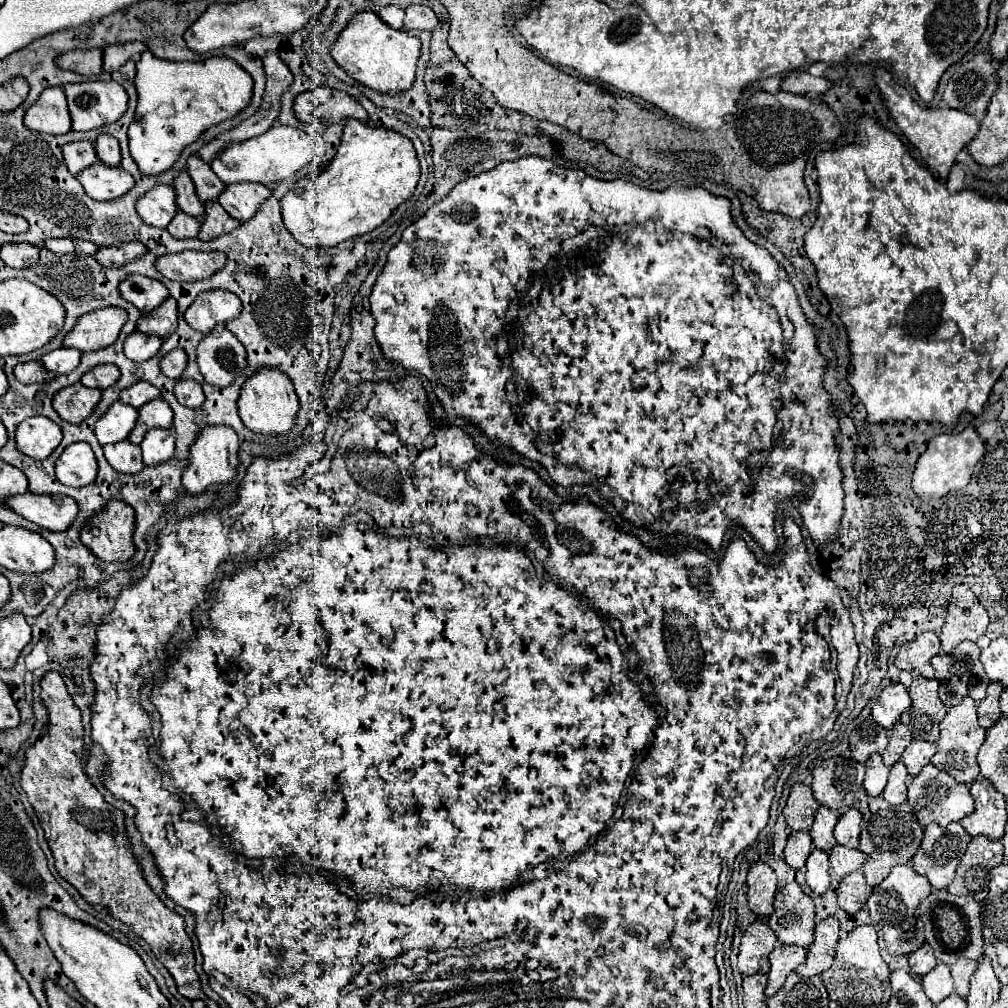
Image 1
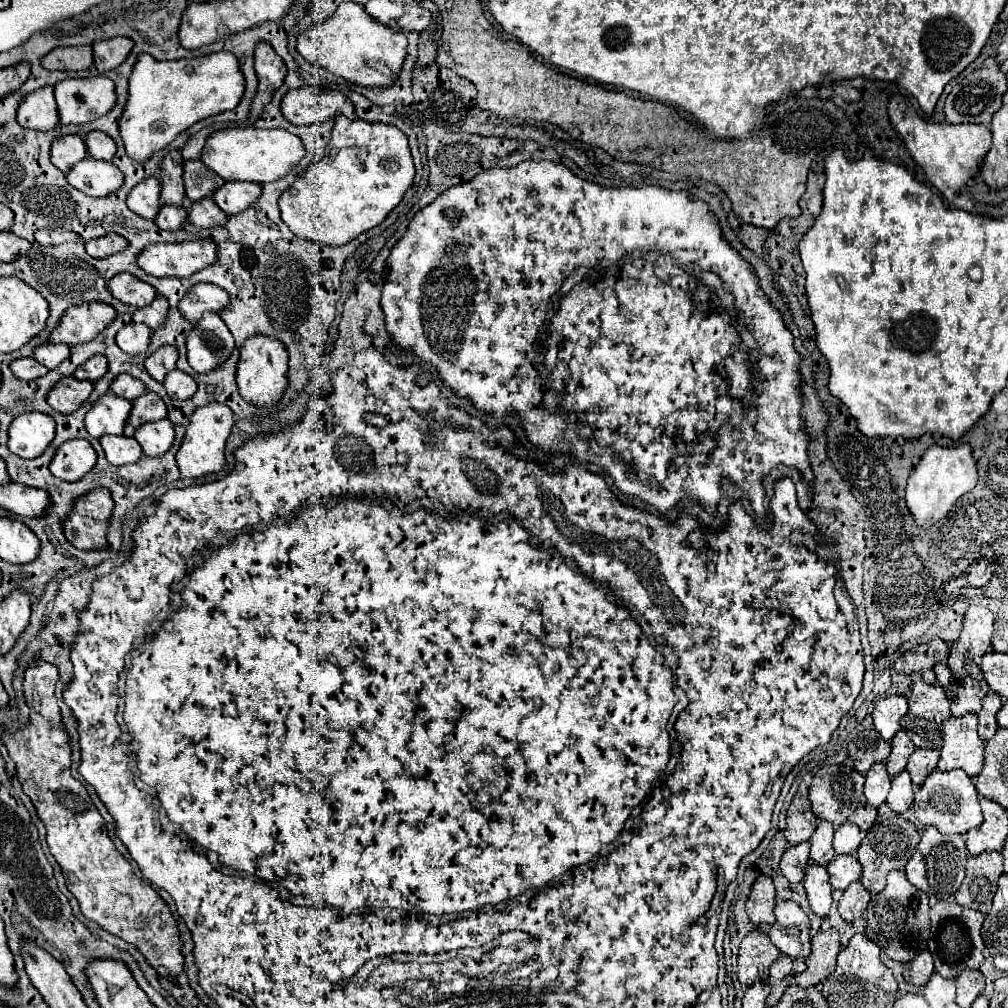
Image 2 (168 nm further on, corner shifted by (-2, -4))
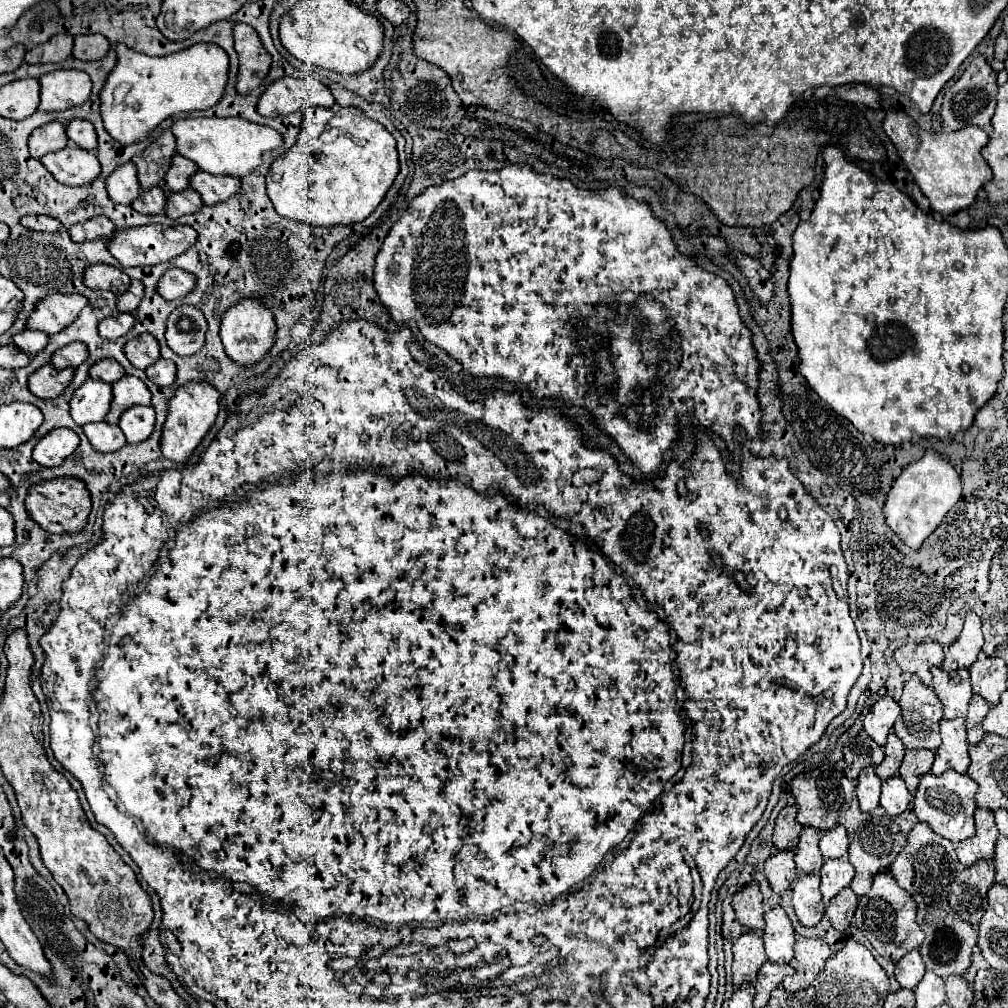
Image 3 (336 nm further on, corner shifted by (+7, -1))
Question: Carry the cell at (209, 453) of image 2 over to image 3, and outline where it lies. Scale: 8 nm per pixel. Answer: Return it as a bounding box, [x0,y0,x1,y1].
[161,381,219,463]

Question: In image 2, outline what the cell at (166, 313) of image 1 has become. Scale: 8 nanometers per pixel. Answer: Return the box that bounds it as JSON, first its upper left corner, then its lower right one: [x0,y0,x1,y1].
[132,294,168,330]

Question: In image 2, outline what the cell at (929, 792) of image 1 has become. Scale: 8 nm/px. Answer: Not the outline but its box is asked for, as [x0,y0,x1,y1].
[914,770,982,834]

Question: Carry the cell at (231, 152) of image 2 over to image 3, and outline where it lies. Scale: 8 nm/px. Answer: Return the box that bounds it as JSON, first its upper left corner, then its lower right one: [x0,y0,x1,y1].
[171,117,283,177]

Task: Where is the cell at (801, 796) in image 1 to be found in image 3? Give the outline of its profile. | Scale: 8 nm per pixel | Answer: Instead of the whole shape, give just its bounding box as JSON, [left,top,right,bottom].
[773,805,803,851]

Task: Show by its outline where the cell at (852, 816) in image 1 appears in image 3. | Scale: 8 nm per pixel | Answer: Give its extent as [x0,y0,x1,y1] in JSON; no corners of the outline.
[819,825,849,859]

